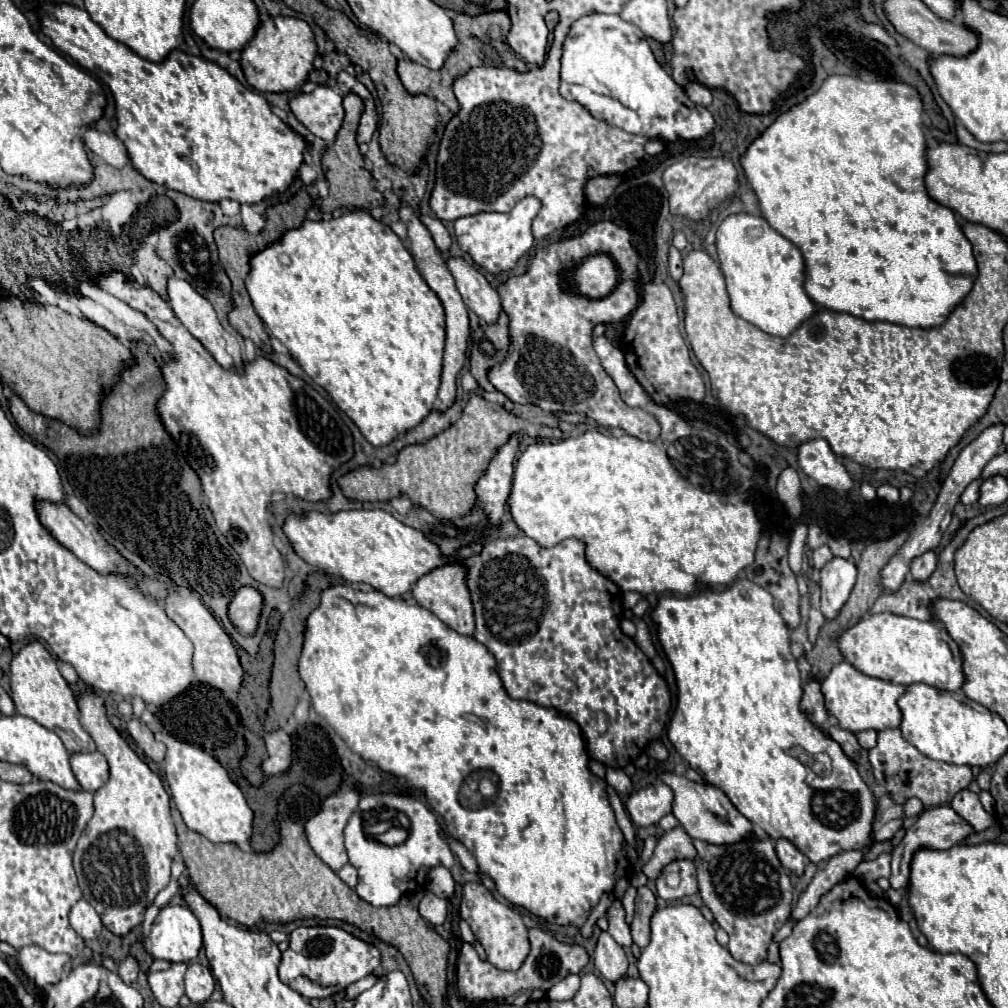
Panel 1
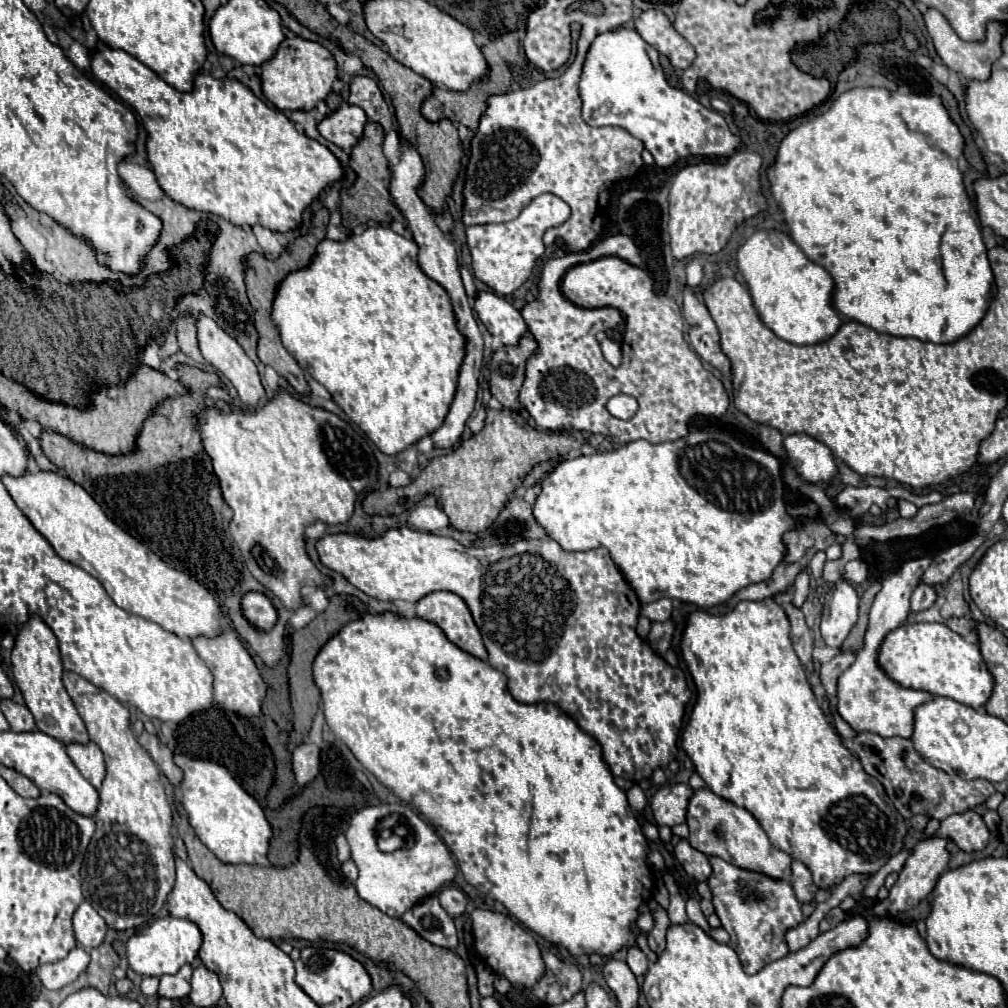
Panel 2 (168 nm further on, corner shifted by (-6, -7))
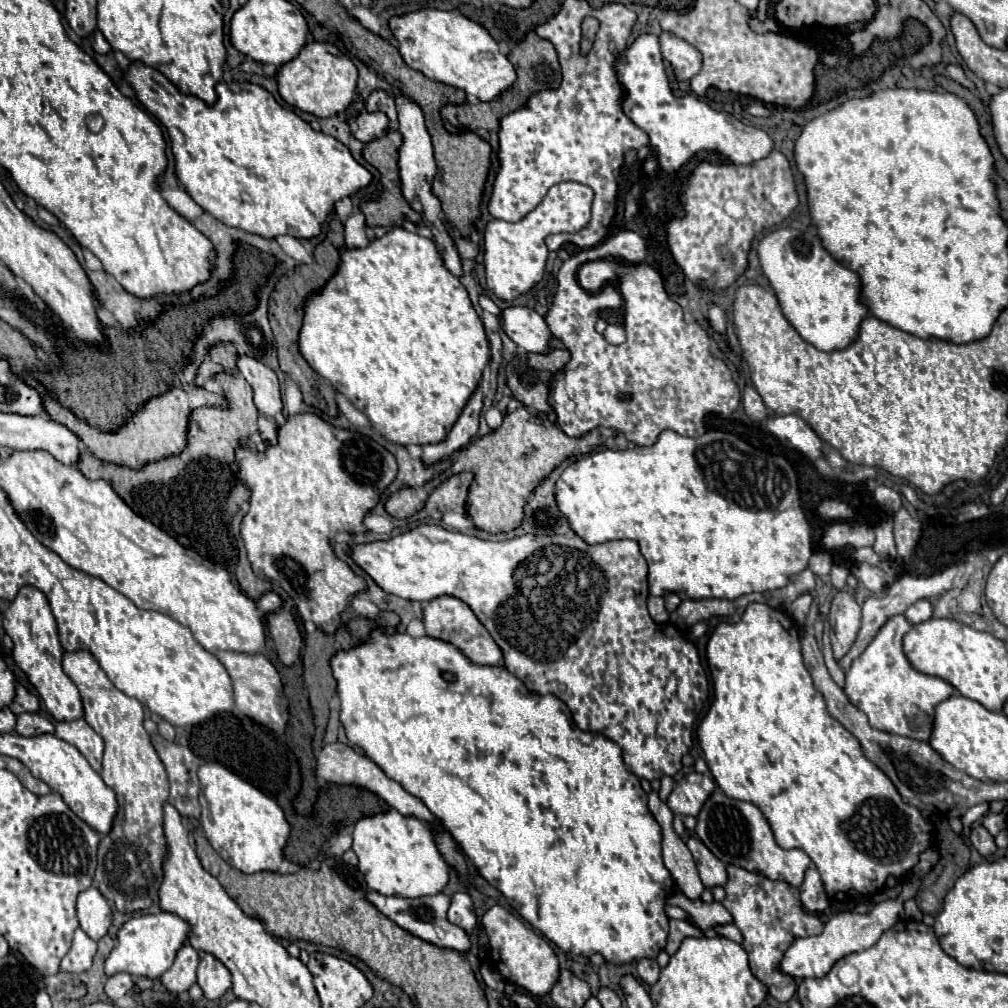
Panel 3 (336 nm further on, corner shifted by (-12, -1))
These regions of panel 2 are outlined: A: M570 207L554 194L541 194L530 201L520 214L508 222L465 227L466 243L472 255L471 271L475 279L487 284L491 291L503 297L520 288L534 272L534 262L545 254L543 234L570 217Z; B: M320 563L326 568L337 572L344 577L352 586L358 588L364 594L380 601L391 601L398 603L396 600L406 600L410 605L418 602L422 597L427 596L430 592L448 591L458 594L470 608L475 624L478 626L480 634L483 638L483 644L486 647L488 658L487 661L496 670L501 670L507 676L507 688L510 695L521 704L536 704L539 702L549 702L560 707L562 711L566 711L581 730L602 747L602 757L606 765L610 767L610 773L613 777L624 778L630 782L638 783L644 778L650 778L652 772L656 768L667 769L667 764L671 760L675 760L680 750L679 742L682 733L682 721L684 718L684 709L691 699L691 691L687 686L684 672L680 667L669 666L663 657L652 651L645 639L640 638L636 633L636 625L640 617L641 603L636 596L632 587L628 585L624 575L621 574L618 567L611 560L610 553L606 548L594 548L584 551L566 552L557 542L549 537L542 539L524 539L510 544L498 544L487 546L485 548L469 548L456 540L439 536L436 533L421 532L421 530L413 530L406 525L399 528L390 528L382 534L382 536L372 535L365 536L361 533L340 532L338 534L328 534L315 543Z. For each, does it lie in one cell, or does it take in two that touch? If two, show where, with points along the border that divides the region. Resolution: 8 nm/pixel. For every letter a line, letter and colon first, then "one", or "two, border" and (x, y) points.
A: one
B: one

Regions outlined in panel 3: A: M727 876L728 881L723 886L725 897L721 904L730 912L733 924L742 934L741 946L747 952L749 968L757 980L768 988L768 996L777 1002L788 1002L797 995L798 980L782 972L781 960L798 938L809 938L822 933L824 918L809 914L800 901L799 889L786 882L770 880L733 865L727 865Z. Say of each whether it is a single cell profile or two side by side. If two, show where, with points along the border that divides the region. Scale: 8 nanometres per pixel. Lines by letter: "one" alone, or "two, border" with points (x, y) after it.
A: one

